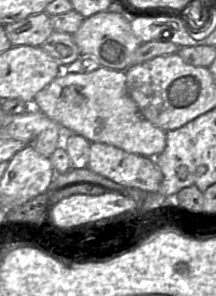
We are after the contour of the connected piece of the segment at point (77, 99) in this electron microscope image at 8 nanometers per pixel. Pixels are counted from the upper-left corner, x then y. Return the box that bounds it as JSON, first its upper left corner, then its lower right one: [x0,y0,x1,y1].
[33,65,166,158]

